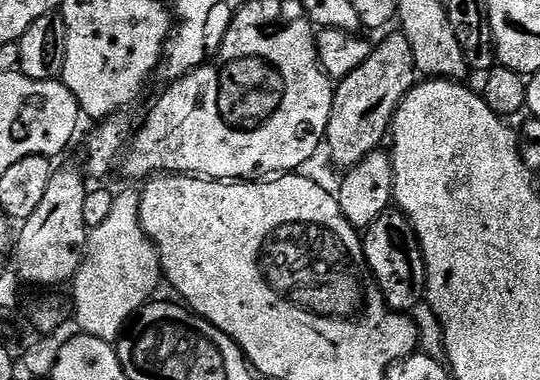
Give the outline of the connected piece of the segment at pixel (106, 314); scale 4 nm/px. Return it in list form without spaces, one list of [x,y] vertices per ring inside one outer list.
[[[118,190],[103,225],[90,230],[87,254],[71,280],[73,315],[77,318],[76,330],[82,335],[99,337],[108,343],[120,339],[126,323],[156,296],[153,294],[157,286],[163,283],[161,259],[156,245],[145,235],[140,205],[136,190]]]

